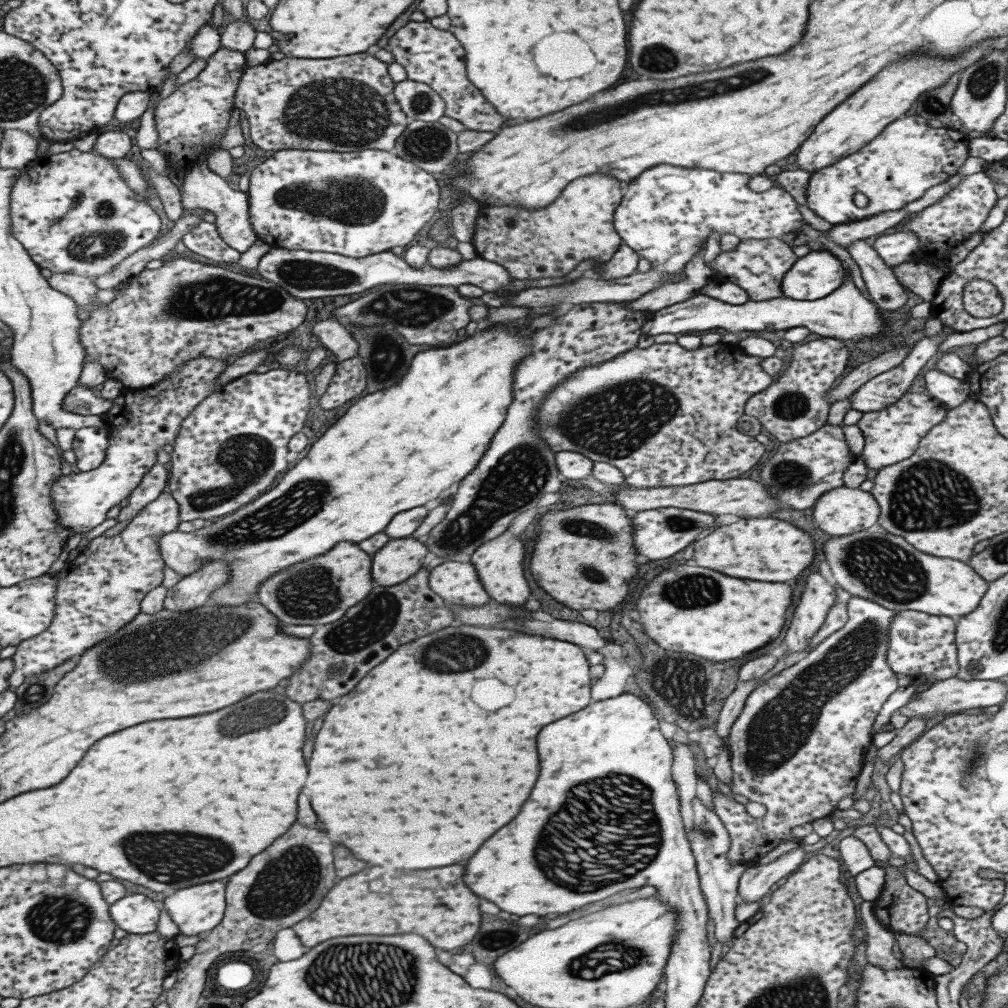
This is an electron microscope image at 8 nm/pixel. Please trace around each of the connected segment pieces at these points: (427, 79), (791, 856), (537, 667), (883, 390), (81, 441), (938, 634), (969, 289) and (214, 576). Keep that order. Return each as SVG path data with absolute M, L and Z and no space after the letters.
M410 20L391 35L391 38L387 40L387 48L389 48L387 51L392 54L393 61L405 70L406 79L429 86L444 102L443 116L457 121L464 127L464 130L495 132L505 122L505 118L501 114L497 114L493 110L493 106L489 102L485 102L483 96L477 92L477 88L467 80L467 76L465 76L464 50L461 48L461 43L448 30L435 28L430 25L428 20L423 22Z
M797 847L765 865L746 865L738 880L736 905L739 902L753 902L767 894L771 884L791 874L806 859L802 855L802 849Z
M452 624L426 634L397 647L381 664L368 670L347 694L325 714L317 736L313 740L313 752L307 762L307 778L303 794L309 798L313 812L317 814L323 830L331 842L343 844L355 858L371 866L389 866L395 870L425 870L449 866L459 860L467 860L495 830L505 826L525 802L533 782L537 778L537 752L535 734L549 722L573 714L589 704L589 664L583 658L581 648L561 640L529 636L513 630L475 628Z
M943 326L941 335L935 335L933 337L922 337L911 348L910 351L902 358L902 361L893 368L886 370L885 372L877 374L873 378L865 381L855 392L848 395L848 400L851 402L850 408L853 410L859 410L859 412L877 412L882 408L887 408L890 404L897 402L905 393L913 378L917 376L921 367L937 350L937 346L949 336L953 334L953 329Z
M83 427L74 432L71 450L76 461L74 470L87 472L104 462L105 449L108 447L108 431L98 427Z
M917 611L897 612L888 626L888 647L885 657L887 668L898 680L898 686L913 686L927 682L945 680L955 677L958 672L956 646L954 642L955 619L946 616L933 616Z
M969 279L962 290L962 305L971 316L985 318L1002 309L1002 300L990 282Z
M211 560L166 590L162 608L177 612L196 609L229 579L230 566L223 560Z

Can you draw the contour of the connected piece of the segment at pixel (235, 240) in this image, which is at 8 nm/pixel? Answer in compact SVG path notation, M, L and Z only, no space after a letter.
M205 157L197 159L202 159L202 162L195 163L192 167L188 168L188 172L183 174L181 189L178 190L180 201L184 208L183 214L191 213L197 208L202 208L213 213L213 216L216 218L213 223L217 229L219 238L227 246L233 248L233 250L240 253L245 252L249 246L255 244L256 240L255 233L249 224L246 194L231 190L223 178L212 173L207 168Z

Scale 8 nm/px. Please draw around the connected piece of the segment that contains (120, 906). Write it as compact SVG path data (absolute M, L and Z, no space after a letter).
M143 894L122 896L108 906L108 913L116 928L129 934L147 934L155 930L159 904Z

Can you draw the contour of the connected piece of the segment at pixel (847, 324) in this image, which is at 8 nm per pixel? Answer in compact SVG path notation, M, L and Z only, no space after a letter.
M845 277L833 292L817 300L793 300L783 296L762 300L748 300L743 304L732 305L716 298L695 294L683 302L667 304L654 311L653 317L641 327L643 336L655 334L684 334L684 332L706 332L709 329L722 328L727 331L723 342L738 342L736 332L784 332L789 328L801 326L811 332L811 337L839 339L854 344L860 338L875 336L884 330L885 321L879 317L877 307L865 299L853 286L851 278Z

